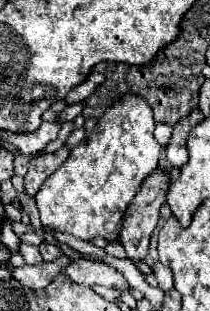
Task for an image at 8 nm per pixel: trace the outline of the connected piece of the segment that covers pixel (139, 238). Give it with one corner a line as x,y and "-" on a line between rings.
159,167
143,181
139,193
129,203
123,229
119,233
121,245
125,247
129,259
141,261
141,257
149,253
149,239
159,221
159,209
165,203
167,189
169,175

